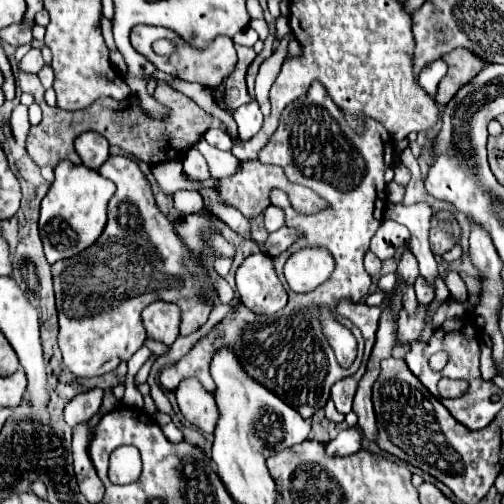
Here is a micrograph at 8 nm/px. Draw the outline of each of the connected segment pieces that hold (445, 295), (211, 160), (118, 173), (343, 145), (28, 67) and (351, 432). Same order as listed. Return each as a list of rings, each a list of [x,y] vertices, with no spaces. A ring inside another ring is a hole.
[[[436,278],[434,286],[436,286],[436,300],[430,304],[432,310],[434,310],[438,304],[442,304],[442,302],[446,302],[446,300],[450,298],[450,292],[448,292],[448,288],[446,288],[446,284],[444,284],[442,278]]]
[[[200,136],[192,148],[200,150],[200,154],[206,158],[208,166],[210,166],[210,174],[212,178],[224,178],[224,176],[232,176],[236,172],[236,166],[240,166],[240,160],[236,160],[230,152],[222,152],[216,150],[214,146],[210,146],[204,136]]]
[[[110,156],[108,162],[98,170],[104,178],[116,184],[116,194],[108,204],[108,224],[96,244],[84,252],[52,264],[56,306],[60,318],[58,344],[62,350],[64,364],[72,374],[80,378],[102,376],[116,370],[120,362],[126,362],[146,340],[146,331],[142,324],[142,310],[154,302],[174,302],[182,310],[180,336],[188,336],[202,328],[208,322],[212,308],[218,304],[218,294],[210,288],[210,282],[202,274],[192,274],[186,266],[186,248],[182,240],[176,238],[172,222],[158,210],[150,184],[140,172],[138,164],[126,156]]]
[[[314,82],[304,98],[284,108],[280,126],[268,144],[258,152],[258,160],[266,164],[278,164],[290,182],[312,188],[328,204],[324,210],[306,216],[292,208],[284,190],[272,190],[270,194],[272,206],[284,210],[284,224],[300,232],[300,238],[274,258],[274,268],[288,293],[288,302],[280,312],[268,318],[268,324],[252,324],[252,316],[242,316],[248,310],[238,304],[234,316],[218,322],[184,358],[160,372],[160,384],[164,390],[176,390],[180,380],[194,376],[208,392],[214,392],[216,384],[210,376],[210,362],[216,350],[226,346],[238,356],[250,378],[286,400],[300,412],[304,420],[308,420],[314,416],[316,408],[328,402],[330,386],[340,378],[350,376],[360,366],[360,360],[356,360],[352,368],[342,368],[338,364],[334,350],[322,332],[318,314],[322,308],[328,308],[332,316],[338,316],[334,314],[334,308],[340,298],[362,300],[372,284],[362,258],[368,250],[370,238],[382,222],[386,196],[384,170],[392,166],[392,142],[388,142],[392,138],[384,126],[380,126],[380,122],[368,120],[364,126],[364,134],[352,134],[344,122],[344,116],[340,114],[340,108],[336,108],[336,104],[328,98],[320,82]],[[308,246],[326,248],[335,260],[336,272],[316,290],[308,294],[296,294],[290,290],[283,269],[292,252]]]
[[[32,48],[20,62],[20,68],[24,72],[30,72],[30,74],[38,74],[42,66],[44,66],[44,60],[42,60],[42,54],[38,48]]]
[[[356,428],[342,430],[334,440],[326,444],[326,454],[328,456],[350,456],[360,450],[360,442],[362,442],[362,436]]]

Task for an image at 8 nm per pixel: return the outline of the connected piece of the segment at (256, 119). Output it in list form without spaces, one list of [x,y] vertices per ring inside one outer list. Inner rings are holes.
[[[256,100],[240,106],[238,110],[232,112],[232,116],[238,124],[240,140],[250,140],[262,128],[262,112],[260,112]]]

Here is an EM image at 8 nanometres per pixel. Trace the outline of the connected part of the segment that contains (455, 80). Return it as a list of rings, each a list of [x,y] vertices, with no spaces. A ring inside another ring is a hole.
[[[452,50],[452,54],[444,56],[444,62],[448,64],[448,74],[440,80],[434,96],[438,106],[448,104],[452,94],[456,94],[456,90],[460,90],[460,86],[464,86],[472,74],[478,74],[478,70],[484,68],[484,62],[480,62],[480,58],[474,54],[468,54],[468,50]]]

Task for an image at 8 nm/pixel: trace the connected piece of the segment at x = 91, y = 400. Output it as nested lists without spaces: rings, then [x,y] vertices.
[[[92,388],[88,392],[80,392],[76,394],[64,408],[64,420],[68,426],[76,426],[78,422],[82,420],[90,420],[100,404],[102,404],[102,396],[104,396],[104,390],[102,388]]]

